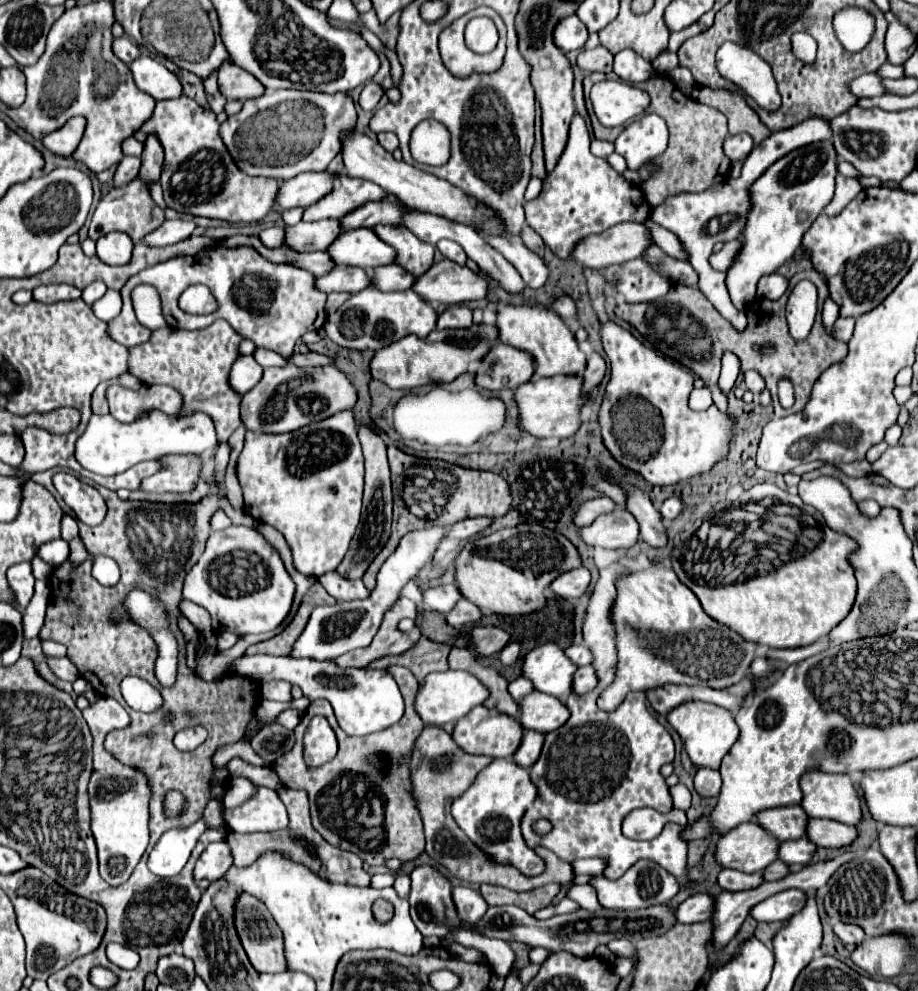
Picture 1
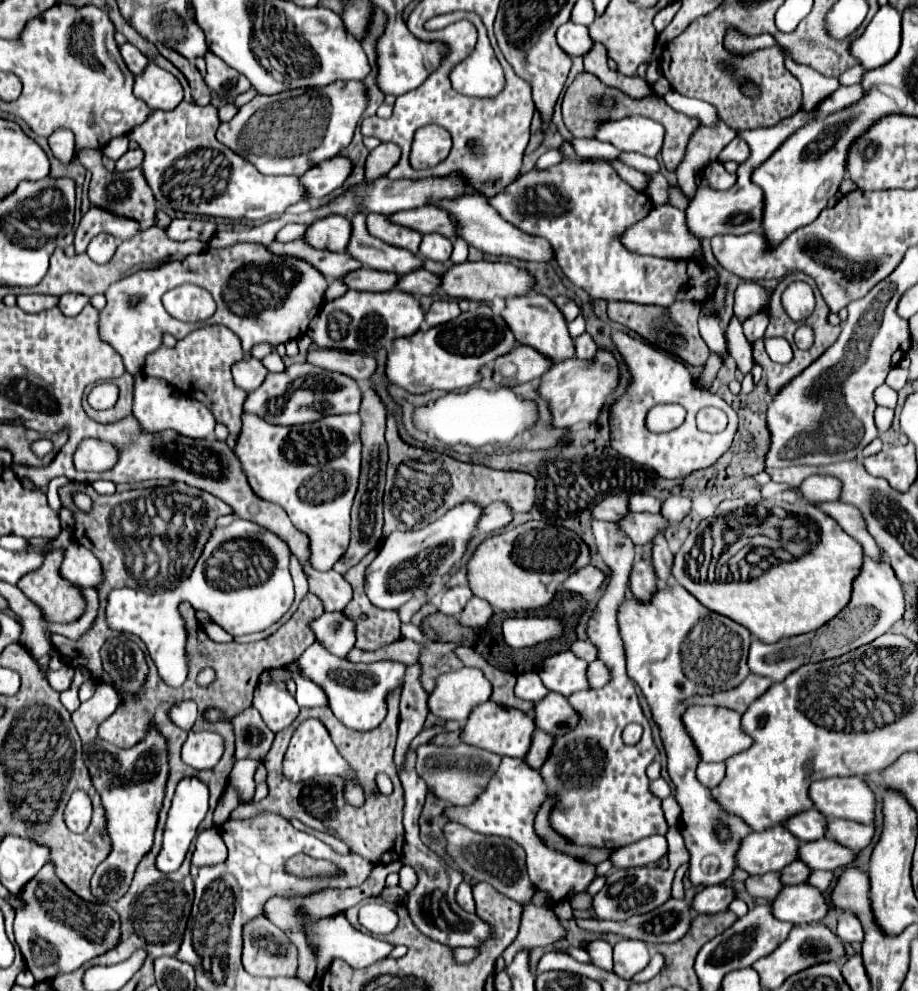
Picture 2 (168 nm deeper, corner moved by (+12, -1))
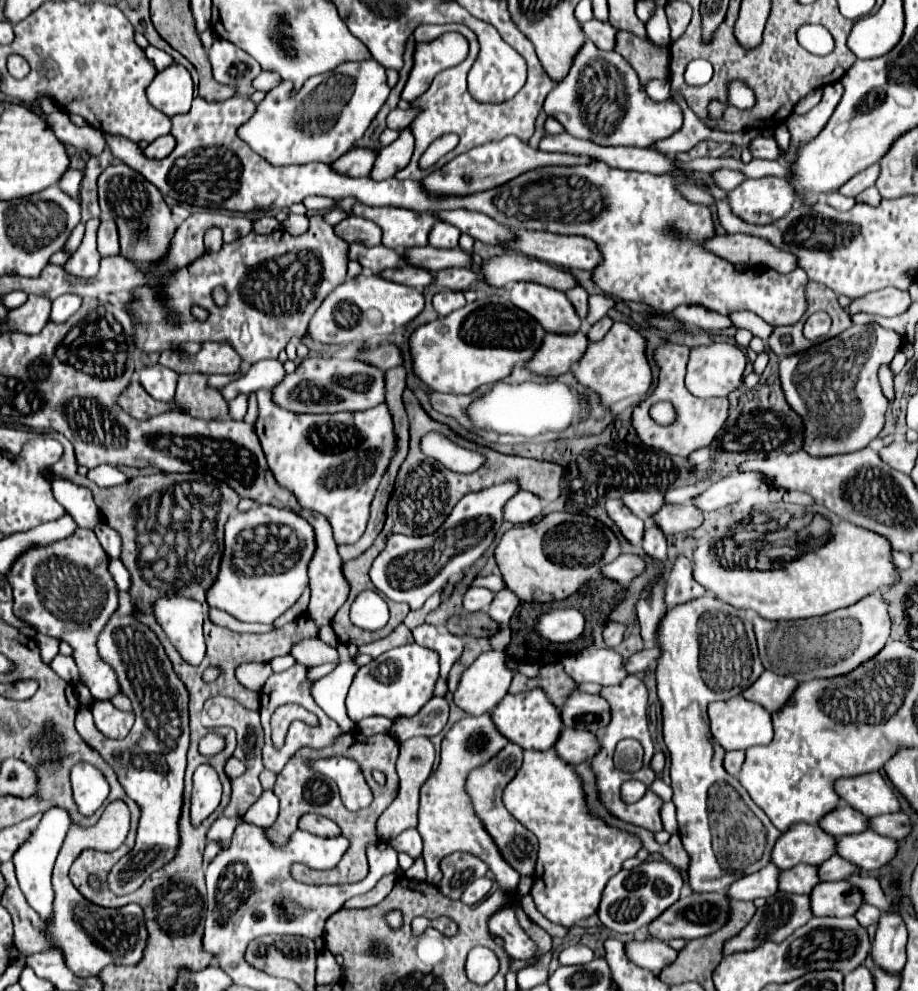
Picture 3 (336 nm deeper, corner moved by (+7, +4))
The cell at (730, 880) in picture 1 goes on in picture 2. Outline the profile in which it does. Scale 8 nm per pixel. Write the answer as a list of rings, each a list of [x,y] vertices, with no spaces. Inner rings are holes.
[[[770,872],[764,876],[750,876],[746,880],[746,890],[752,896],[764,898],[764,900],[774,900],[780,894],[780,888],[784,888],[780,880],[780,872]]]

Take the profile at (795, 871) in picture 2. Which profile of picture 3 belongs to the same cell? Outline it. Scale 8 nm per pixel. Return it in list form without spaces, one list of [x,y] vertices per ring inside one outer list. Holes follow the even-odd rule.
[[[833,855],[819,865],[819,879],[821,881],[841,881],[847,875],[851,875],[853,871],[857,871],[857,867],[853,867],[851,863],[845,863],[841,857]]]

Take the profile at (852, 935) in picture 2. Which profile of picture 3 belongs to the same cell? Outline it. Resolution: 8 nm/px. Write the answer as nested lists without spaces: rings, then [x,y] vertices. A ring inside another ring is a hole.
[[[861,905],[859,911],[855,913],[855,919],[859,921],[861,927],[869,927],[869,925],[875,925],[879,921],[879,915],[881,915],[881,911],[877,907],[873,907],[873,905]]]

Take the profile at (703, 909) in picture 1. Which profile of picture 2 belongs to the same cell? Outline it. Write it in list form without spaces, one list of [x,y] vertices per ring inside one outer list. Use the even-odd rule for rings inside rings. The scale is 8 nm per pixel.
[[[724,884],[708,886],[696,894],[696,898],[692,900],[692,908],[700,914],[716,914],[728,910],[734,898],[736,898],[736,890],[732,886],[724,886]]]

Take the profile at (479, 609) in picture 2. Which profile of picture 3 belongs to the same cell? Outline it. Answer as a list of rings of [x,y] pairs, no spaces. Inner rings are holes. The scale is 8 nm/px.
[[[501,589],[501,591],[495,593],[495,597],[493,597],[493,601],[491,601],[489,609],[487,609],[487,615],[495,623],[499,623],[501,627],[509,627],[509,619],[511,619],[511,615],[517,609],[519,603],[521,601],[517,597],[513,597],[509,589]]]

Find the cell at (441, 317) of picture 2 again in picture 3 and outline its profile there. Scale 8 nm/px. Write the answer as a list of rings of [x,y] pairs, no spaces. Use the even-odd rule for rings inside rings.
[[[443,289],[443,291],[439,291],[439,293],[433,297],[433,307],[435,307],[435,311],[437,311],[441,317],[449,315],[449,313],[455,311],[455,309],[461,309],[463,305],[465,305],[465,297],[463,297],[461,291]]]

